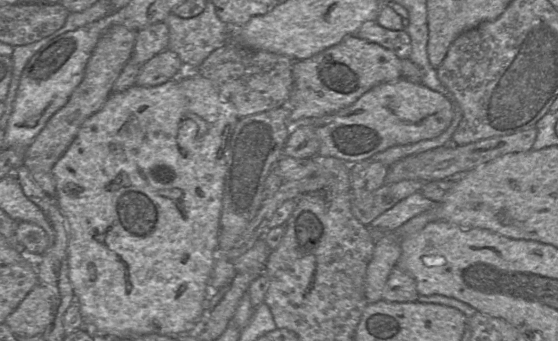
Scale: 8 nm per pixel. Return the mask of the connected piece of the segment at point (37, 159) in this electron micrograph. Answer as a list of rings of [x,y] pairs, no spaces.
[[[122,25],[112,26],[102,35],[88,60],[81,83],[25,151],[25,167],[49,196],[54,198],[55,195],[55,179],[52,173],[55,163],[71,145],[83,123],[104,105],[112,93],[114,82],[132,55],[136,35],[136,31]]]

